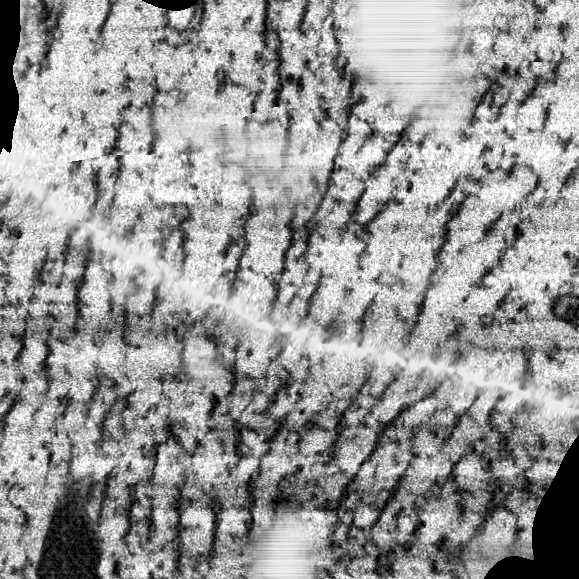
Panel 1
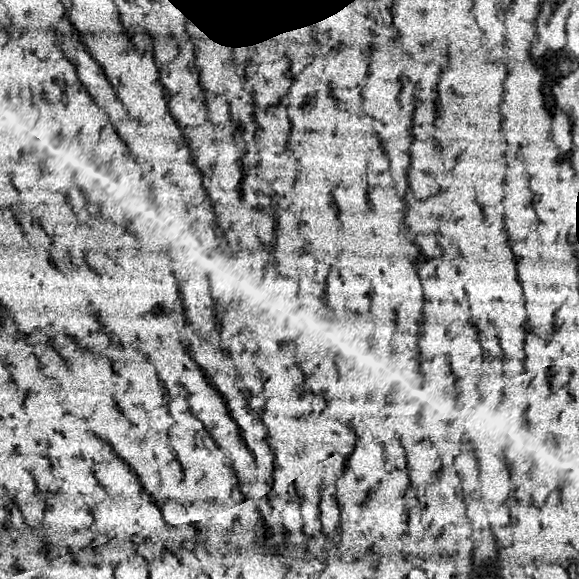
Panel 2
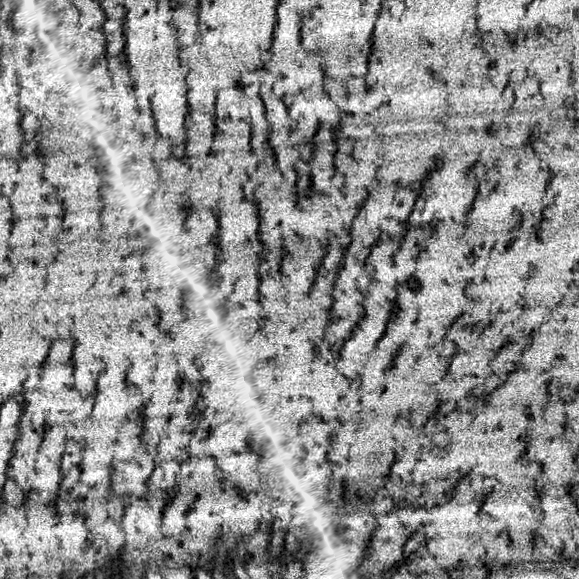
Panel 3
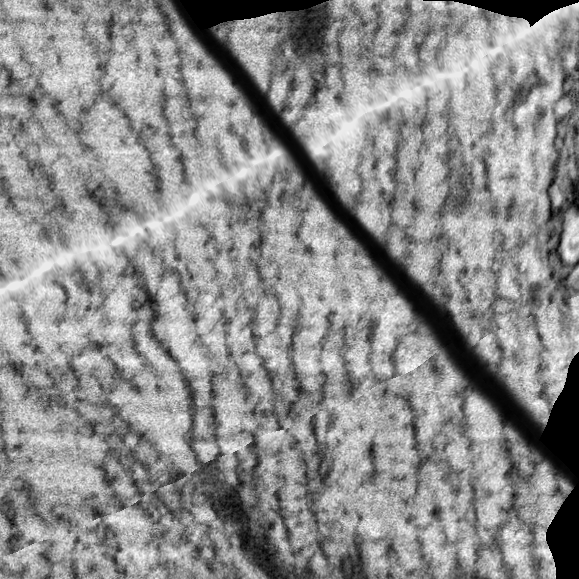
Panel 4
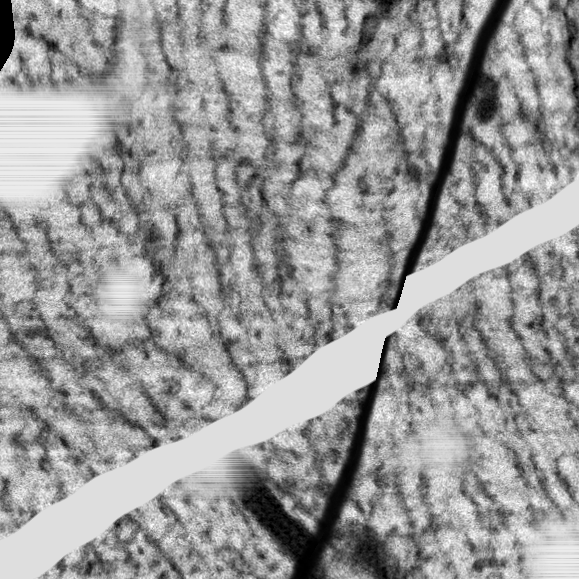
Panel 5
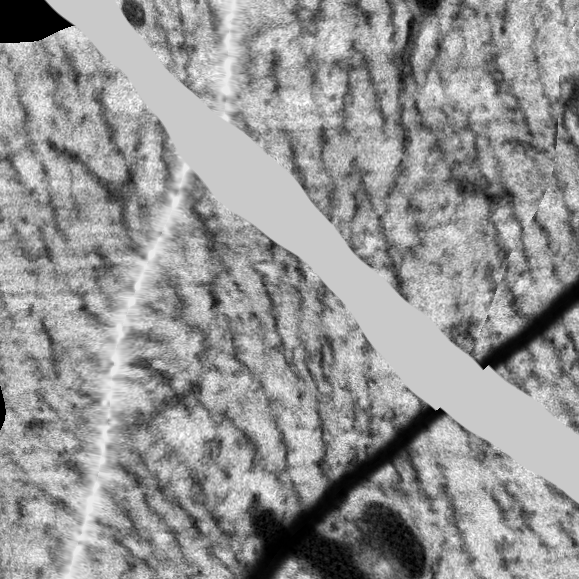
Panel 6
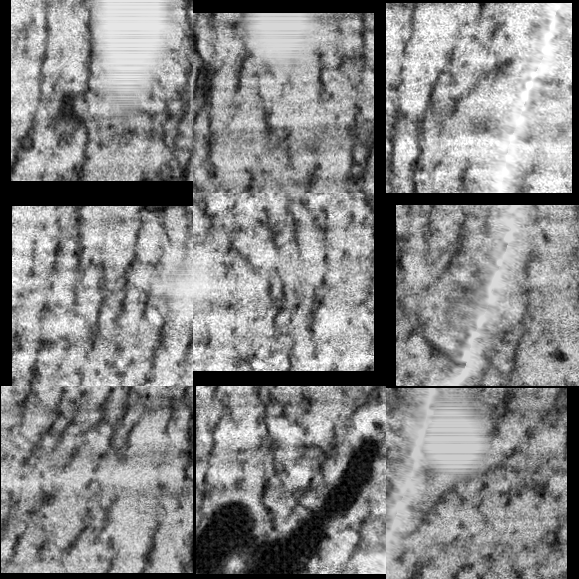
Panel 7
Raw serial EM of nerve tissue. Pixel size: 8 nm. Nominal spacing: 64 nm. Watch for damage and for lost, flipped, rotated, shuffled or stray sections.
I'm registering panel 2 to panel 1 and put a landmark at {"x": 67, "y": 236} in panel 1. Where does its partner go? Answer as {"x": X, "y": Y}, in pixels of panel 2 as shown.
{"x": 467, "y": 278}

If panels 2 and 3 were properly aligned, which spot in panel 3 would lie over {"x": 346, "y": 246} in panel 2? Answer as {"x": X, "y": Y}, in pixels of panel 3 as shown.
{"x": 209, "y": 238}

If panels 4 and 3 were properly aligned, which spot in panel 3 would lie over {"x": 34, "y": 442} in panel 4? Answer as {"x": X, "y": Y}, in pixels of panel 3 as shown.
{"x": 515, "y": 415}

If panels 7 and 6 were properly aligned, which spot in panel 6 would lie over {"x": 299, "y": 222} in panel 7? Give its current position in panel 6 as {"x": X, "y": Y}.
{"x": 293, "y": 288}

